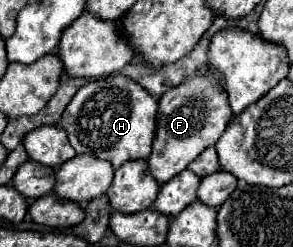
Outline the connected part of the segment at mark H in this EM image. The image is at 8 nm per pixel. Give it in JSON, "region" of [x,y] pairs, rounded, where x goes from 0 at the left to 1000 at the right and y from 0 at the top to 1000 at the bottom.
{"region":[[[372,304],[283,344],[208,474],[208,514],[229,530],[229,563],[263,619],[304,619],[331,644],[379,652],[386,684],[447,644],[502,644],[515,628],[515,579],[529,555],[529,490],[536,490],[536,401],[502,377],[474,336],[420,304]]]}

